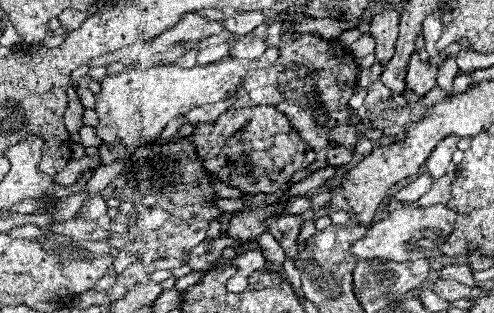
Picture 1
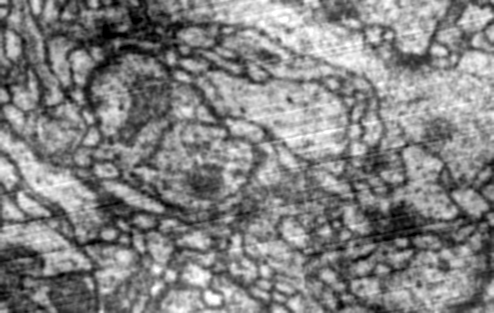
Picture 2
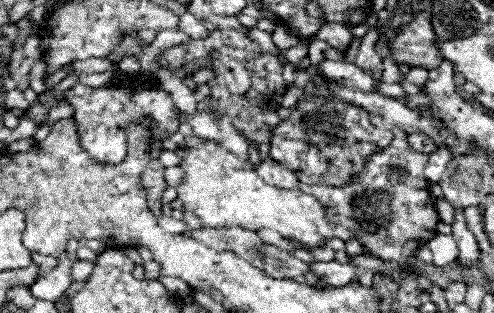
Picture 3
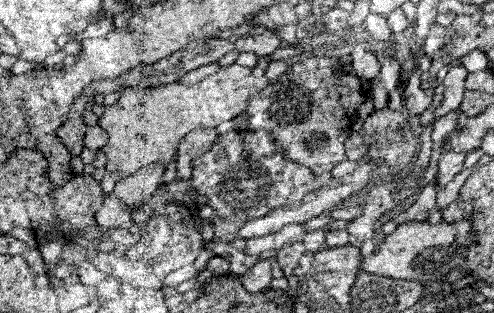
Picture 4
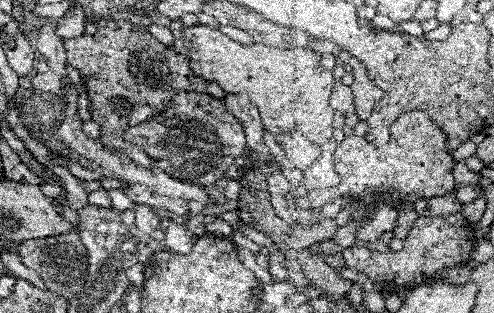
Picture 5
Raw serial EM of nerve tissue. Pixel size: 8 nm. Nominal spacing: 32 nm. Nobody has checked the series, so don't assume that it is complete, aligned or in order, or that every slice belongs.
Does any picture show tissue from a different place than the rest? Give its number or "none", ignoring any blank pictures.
none

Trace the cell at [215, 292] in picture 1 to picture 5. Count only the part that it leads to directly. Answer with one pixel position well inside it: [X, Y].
[192, 293]

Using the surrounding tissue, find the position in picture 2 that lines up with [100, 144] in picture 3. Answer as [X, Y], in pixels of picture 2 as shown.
[426, 162]

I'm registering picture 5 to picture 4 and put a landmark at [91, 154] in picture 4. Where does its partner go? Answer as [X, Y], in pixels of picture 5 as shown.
[345, 117]

